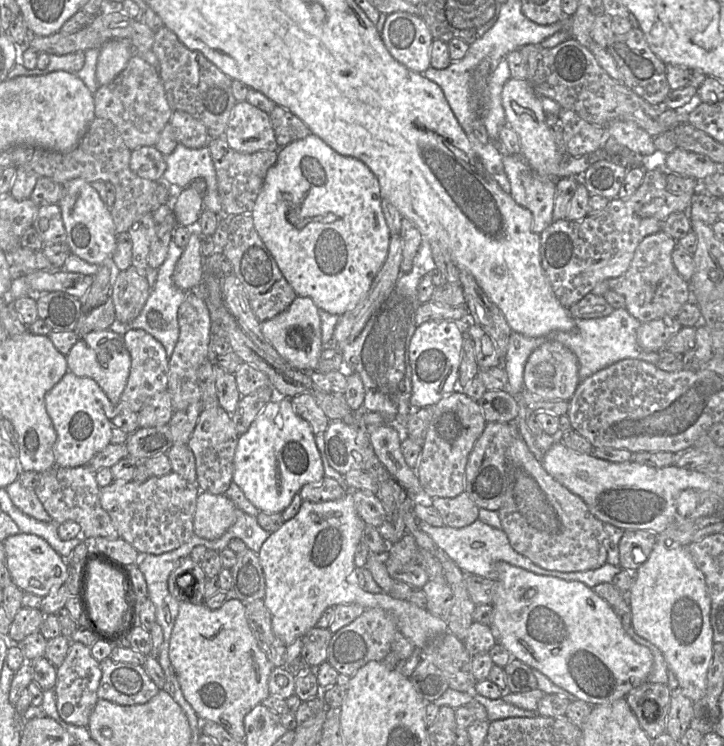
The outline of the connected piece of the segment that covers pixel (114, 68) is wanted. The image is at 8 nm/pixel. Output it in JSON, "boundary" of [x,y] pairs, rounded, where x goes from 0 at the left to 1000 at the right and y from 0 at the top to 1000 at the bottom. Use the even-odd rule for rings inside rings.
{"boundary":[[[152,54],[138,64],[133,105],[137,117],[153,111],[185,72],[178,54]]]}

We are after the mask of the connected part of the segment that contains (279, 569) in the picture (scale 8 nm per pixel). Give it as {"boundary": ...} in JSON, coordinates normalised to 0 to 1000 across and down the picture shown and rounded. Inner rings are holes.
{"boundary":[[[483,657],[461,672],[419,672],[412,688],[363,728],[356,747],[366,775],[365,808],[374,824],[378,850],[395,866],[436,840],[453,814],[472,808],[494,810],[504,818],[526,815],[540,820],[548,830],[551,847],[576,871],[619,846],[616,832],[565,804],[547,803],[532,794],[515,796],[496,787],[489,745],[504,704]]]}

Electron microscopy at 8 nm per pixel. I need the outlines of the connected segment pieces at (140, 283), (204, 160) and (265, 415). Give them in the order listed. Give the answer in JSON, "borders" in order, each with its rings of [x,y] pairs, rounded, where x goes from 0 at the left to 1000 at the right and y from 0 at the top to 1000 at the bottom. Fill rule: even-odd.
{"borders":[[[[184,357],[167,363],[153,385],[160,429],[180,434],[196,416],[207,389],[202,371]]],[[[247,192],[240,204],[227,210],[231,225],[222,241],[225,245],[239,252],[256,253],[269,240],[283,241],[282,282],[296,284],[305,294],[316,291],[309,286],[304,271],[298,228],[286,196],[262,200]]],[[[394,534],[387,538],[373,538],[370,539],[366,546],[360,550],[360,552],[355,556],[352,563],[348,566],[343,576],[330,583],[327,599],[323,609],[322,617],[322,641],[320,646],[326,647],[330,654],[337,661],[338,666],[358,684],[365,685],[369,688],[390,688],[403,673],[405,666],[412,662],[414,655],[427,647],[434,647],[442,645],[448,638],[448,623],[446,623],[446,614],[442,609],[441,602],[435,595],[435,580],[432,579],[428,568],[413,558],[405,548],[399,534]]]]}

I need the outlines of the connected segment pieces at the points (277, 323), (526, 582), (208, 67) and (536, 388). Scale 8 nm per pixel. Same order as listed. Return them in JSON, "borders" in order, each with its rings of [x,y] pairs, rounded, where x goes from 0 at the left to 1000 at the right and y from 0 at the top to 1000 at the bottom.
{"borders":[[[[410,397],[391,418],[360,432],[359,441],[365,452],[401,492],[421,499],[438,496],[442,473],[446,468],[443,429],[441,413],[430,399]]],[[[696,752],[684,756],[688,791],[681,806],[678,842],[684,857],[707,878],[756,906],[767,918],[796,937],[819,946],[840,944],[863,934],[874,922],[894,913],[902,893],[895,869],[878,862],[834,803],[800,779],[783,779],[744,771]]],[[[225,35],[214,44],[211,70],[218,79],[218,99],[229,133],[239,149],[254,149],[276,161],[291,185],[309,182],[320,149],[327,138],[320,123],[320,106],[290,83],[279,71],[260,66],[233,38]]],[[[758,450],[729,479],[722,508],[725,520],[751,536],[786,538],[801,513],[798,481],[786,466]]]]}

